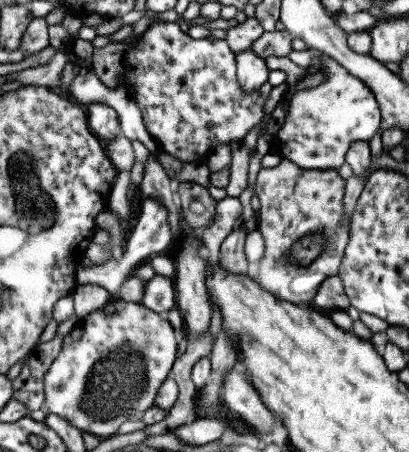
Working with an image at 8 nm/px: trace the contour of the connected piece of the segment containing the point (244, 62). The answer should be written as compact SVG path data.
M244 49L234 53L235 77L240 91L250 93L256 91L267 80L268 68L264 58L258 57L252 49Z

